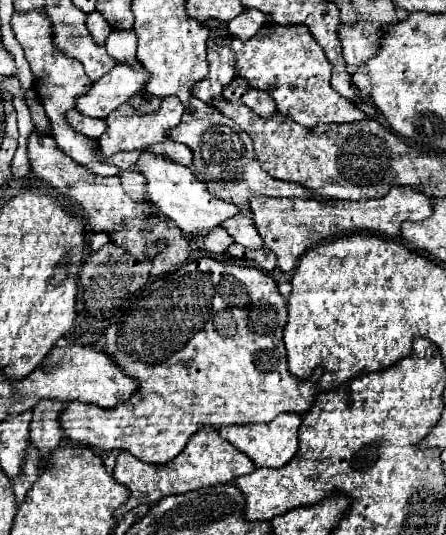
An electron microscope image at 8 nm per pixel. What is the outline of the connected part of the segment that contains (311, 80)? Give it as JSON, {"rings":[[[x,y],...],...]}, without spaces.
{"rings":[[[267,22],[265,28],[261,28],[249,40],[241,40],[231,34],[227,34],[225,38],[213,38],[213,42],[223,40],[229,42],[229,48],[235,52],[235,76],[245,78],[251,88],[269,92],[277,104],[277,110],[283,116],[295,118],[297,124],[309,128],[317,124],[343,124],[367,118],[353,102],[339,96],[331,88],[331,64],[327,62],[321,46],[315,42],[307,26],[281,26],[275,22]]]}

